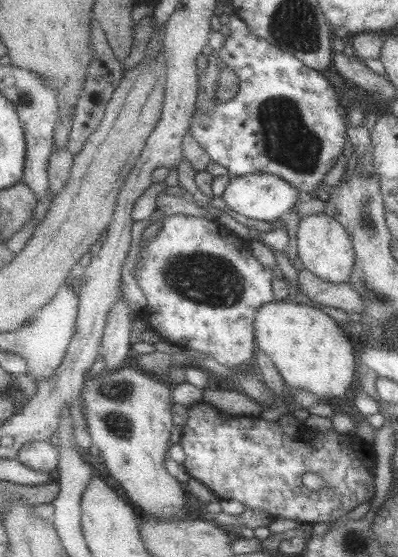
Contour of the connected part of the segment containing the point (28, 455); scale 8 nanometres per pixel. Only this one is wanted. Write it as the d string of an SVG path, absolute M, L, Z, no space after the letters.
M54 441L29 442L16 454L16 459L31 470L55 473L58 463L58 447Z

